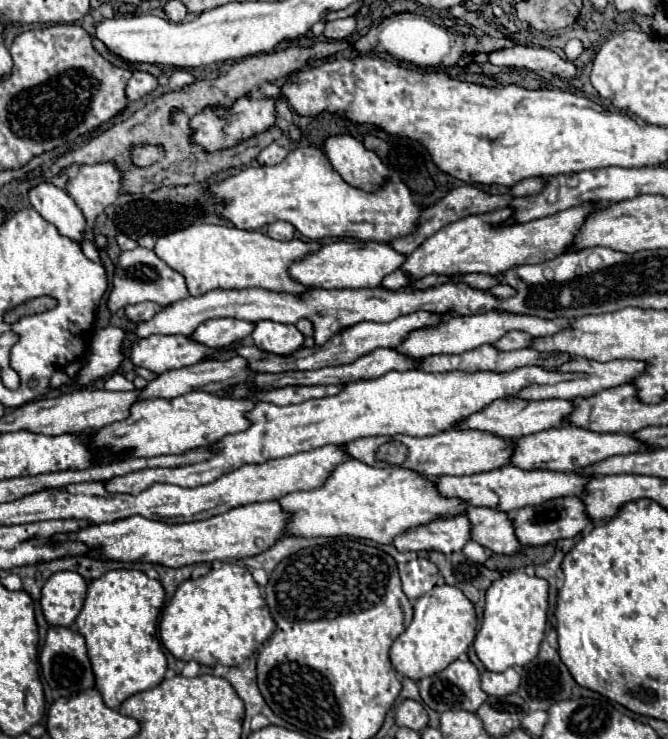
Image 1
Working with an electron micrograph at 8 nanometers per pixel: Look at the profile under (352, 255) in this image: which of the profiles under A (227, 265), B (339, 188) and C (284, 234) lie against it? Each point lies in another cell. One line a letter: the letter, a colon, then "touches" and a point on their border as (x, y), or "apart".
A: touches (297, 260)
B: touches (355, 240)
C: apart

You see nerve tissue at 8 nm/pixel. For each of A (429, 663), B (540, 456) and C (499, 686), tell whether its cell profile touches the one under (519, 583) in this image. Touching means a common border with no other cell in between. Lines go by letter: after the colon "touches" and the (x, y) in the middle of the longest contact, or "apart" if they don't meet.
A: touches (476, 633)
B: apart
C: touches (503, 670)

